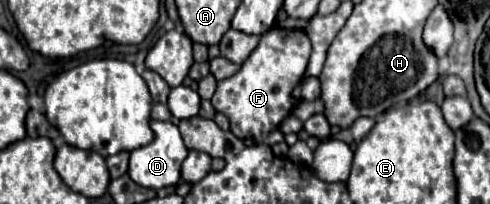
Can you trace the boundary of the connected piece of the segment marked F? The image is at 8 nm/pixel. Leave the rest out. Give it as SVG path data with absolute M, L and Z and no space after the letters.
M272 27L262 35L260 45L250 53L242 69L224 81L218 81L212 105L230 119L230 131L236 137L258 141L280 127L284 117L288 117L298 105L292 91L304 79L310 51L310 41L300 29Z

